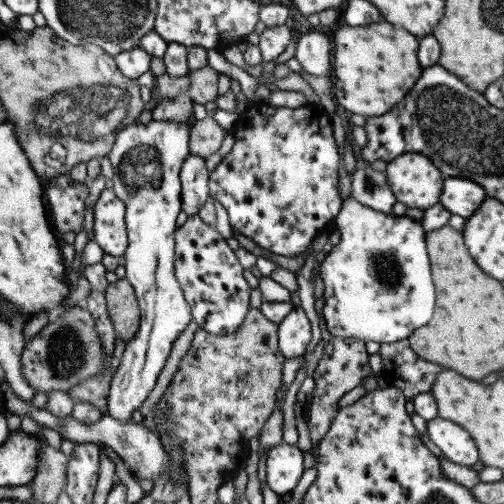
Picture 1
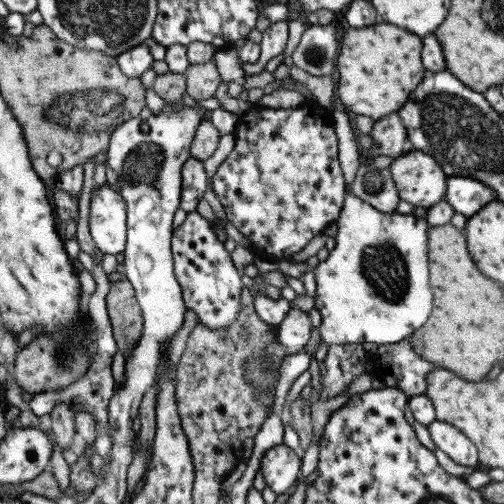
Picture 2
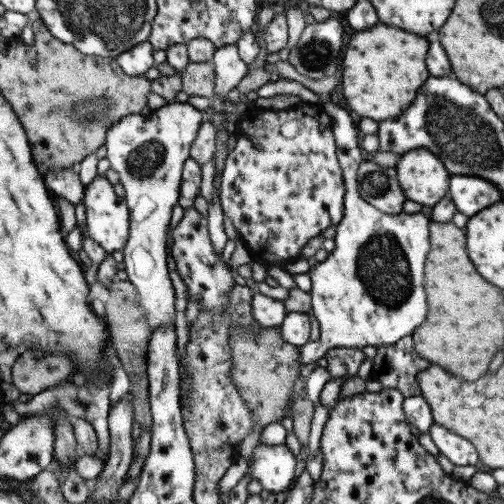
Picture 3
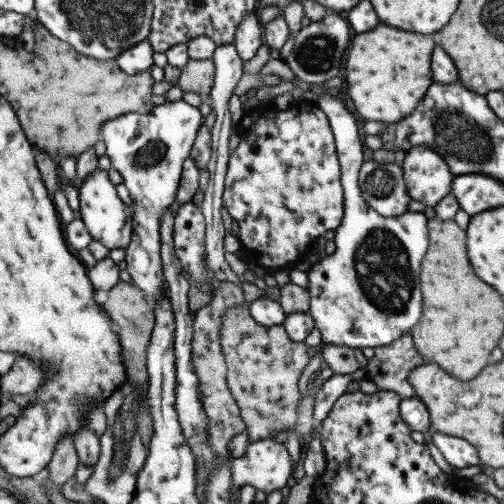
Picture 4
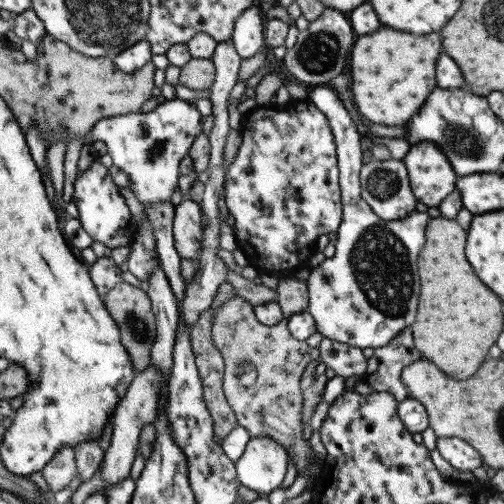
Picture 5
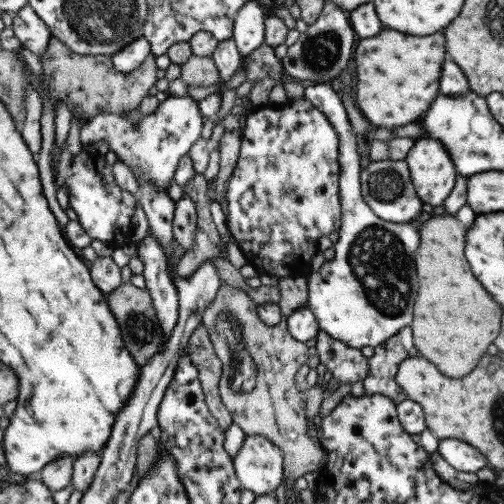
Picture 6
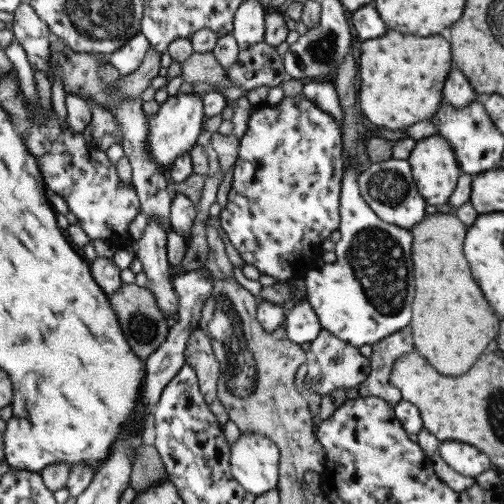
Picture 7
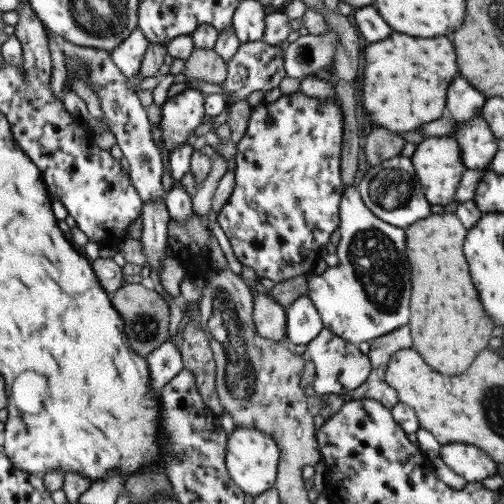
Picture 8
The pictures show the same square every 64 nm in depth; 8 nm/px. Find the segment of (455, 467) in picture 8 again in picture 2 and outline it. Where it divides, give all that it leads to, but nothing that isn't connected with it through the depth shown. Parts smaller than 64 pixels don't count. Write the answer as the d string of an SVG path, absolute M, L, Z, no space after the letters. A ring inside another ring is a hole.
M433 420L427 426L427 430L429 430L429 436L431 436L435 448L445 452L455 464L471 466L471 468L479 466L479 452L475 448L475 444L463 432L459 432L455 426Z

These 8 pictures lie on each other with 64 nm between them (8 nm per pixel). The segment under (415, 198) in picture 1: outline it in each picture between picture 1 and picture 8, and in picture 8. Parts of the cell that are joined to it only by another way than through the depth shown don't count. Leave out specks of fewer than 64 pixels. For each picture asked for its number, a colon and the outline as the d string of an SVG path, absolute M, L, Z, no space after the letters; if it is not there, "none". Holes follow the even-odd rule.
2: M413 150L395 158L389 170L399 198L409 206L431 208L445 198L447 174L433 156Z
3: M409 150L395 164L399 186L407 200L421 206L435 206L449 192L451 174L441 160L427 150Z
4: M415 146L401 156L403 180L413 200L425 206L437 206L451 192L453 174L447 162L425 146Z
5: M417 142L403 158L409 186L417 202L425 206L439 206L447 194L455 190L457 174L451 162L433 142Z
6: M431 138L415 140L407 158L413 188L423 204L443 206L445 198L455 188L457 172L451 156L445 152L441 142Z
7: M437 134L435 136L429 136L429 138L423 138L419 142L415 142L407 162L411 164L411 174L413 174L413 180L415 180L415 186L419 190L419 194L423 196L423 200L431 206L435 204L447 204L453 190L457 188L457 180L459 176L463 174L461 168L459 168L459 162L449 146L449 142L445 142L443 138L439 138Z
8: M445 136L425 138L419 146L415 146L415 152L411 156L411 164L415 168L417 180L423 186L423 194L431 206L439 204L445 208L449 202L455 200L455 192L459 188L461 174L465 172L465 164L463 164L461 150L453 138L445 138Z

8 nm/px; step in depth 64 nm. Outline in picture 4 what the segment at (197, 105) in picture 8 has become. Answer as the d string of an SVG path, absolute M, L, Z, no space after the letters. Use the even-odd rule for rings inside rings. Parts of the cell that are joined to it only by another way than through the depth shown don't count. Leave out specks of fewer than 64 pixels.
M165 102L151 112L125 114L103 124L103 144L107 146L107 158L111 166L123 176L123 184L131 194L131 208L135 210L135 234L127 248L127 270L133 284L145 292L153 310L167 298L169 286L163 268L163 234L161 222L169 206L179 200L179 188L183 186L185 162L195 150L195 142L203 130L205 118L197 106L187 102Z

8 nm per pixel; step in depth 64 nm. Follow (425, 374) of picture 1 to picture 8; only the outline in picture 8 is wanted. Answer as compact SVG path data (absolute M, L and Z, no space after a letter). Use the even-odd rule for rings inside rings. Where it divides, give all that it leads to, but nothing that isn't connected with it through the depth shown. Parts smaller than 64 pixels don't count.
M401 326L399 330L369 342L367 356L371 362L371 372L359 388L351 390L351 398L353 400L371 398L371 400L381 402L387 410L391 410L395 404L399 404L397 392L391 386L387 386L387 382L385 382L385 370L387 370L387 362L389 362L391 354L395 354L397 350L409 350L409 348L411 348L411 340L409 340L407 326Z

